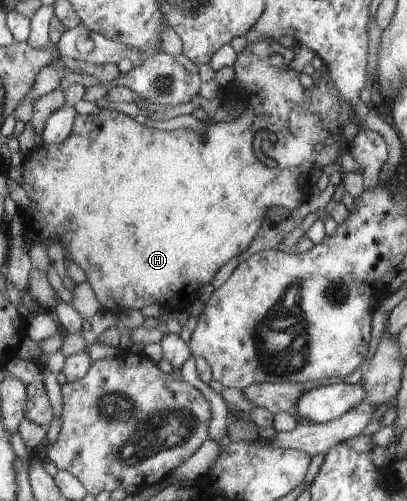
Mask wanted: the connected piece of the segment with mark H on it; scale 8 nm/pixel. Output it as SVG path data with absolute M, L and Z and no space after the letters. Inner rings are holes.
M265 39L260 40L256 43L247 43L247 46L245 49L240 52L237 55L237 59L234 63L234 73L235 73L235 80L233 84L221 88L220 95L222 99L221 105L228 105L229 103L239 103L240 104L240 115L231 122L226 123L213 123L209 126L205 126L204 134L196 134L193 130L185 130L185 129L174 129L171 131L164 131L161 129L157 129L154 127L147 127L145 124L143 124L141 119L133 119L129 117L129 115L126 115L124 113L121 113L121 111L115 111L109 110L109 109L101 109L101 111L97 114L90 114L90 115L79 115L77 114L74 120L74 125L71 131L71 134L59 144L49 144L49 143L43 143L42 145L39 145L38 148L33 149L31 152L29 152L25 158L22 160L21 163L21 188L27 192L27 196L29 197L29 200L31 200L29 207L23 207L23 218L26 221L26 225L24 226L23 231L21 232L21 236L24 242L24 248L29 252L29 248L31 248L35 243L41 244L45 247L52 241L58 241L61 243L61 246L64 250L64 256L65 258L73 260L75 264L78 264L83 268L86 274L86 281L92 286L92 289L94 290L94 293L96 294L97 298L99 299L99 302L104 306L105 311L108 311L112 314L120 313L125 309L128 308L134 308L139 311L142 310L142 308L149 307L150 305L158 304L162 308L166 308L168 310L175 310L175 311L183 311L187 310L187 308L190 306L192 302L195 302L199 298L199 288L201 288L205 284L211 284L212 280L214 279L215 274L217 274L217 271L228 261L233 258L233 256L241 255L244 250L247 250L249 248L249 245L251 242L253 242L253 239L255 238L255 235L257 234L257 231L259 230L259 227L261 226L261 223L263 222L263 217L265 216L265 213L267 212L267 209L269 207L283 207L286 209L289 209L290 211L301 208L303 204L307 204L307 200L311 197L314 197L315 195L312 194L311 188L314 186L314 184L311 183L311 168L315 168L315 165L319 168L323 168L325 165L335 163L337 161L334 161L335 158L337 158L337 155L339 152L343 151L349 151L349 146L344 141L344 139L341 136L341 129L342 126L345 123L350 124L350 130L358 130L359 124L358 119L351 120L351 114L352 108L348 104L347 101L345 101L340 96L340 91L334 88L334 83L332 82L332 78L330 75L328 76L327 81L323 80L321 78L321 82L319 82L318 85L313 84L309 89L303 88L303 80L299 80L299 74L298 72L295 72L290 67L291 59L293 58L294 52L291 49L287 49L286 47L283 47L281 43L277 39ZM259 130L271 130L271 132L275 132L277 134L277 142L279 142L279 148L285 152L283 156L285 158L279 158L279 162L277 162L277 168L267 168L265 164L261 164L257 158L255 158L255 152L253 152L253 140L255 140L255 134L259 132Z

